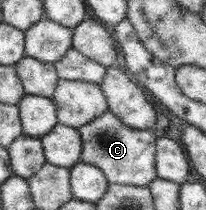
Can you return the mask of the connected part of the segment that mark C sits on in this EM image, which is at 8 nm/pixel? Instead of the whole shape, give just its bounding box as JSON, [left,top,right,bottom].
[79,111,159,185]

